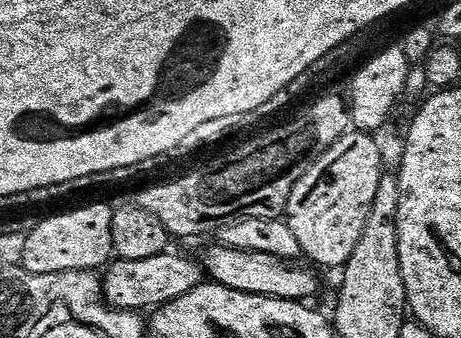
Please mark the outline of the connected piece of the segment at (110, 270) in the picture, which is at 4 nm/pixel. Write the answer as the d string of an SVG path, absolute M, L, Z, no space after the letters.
M165 252L150 256L150 260L116 260L107 267L102 278L104 301L113 310L130 310L133 312L151 311L165 306L168 302L186 296L202 282L202 266L199 261L191 262L180 254Z

